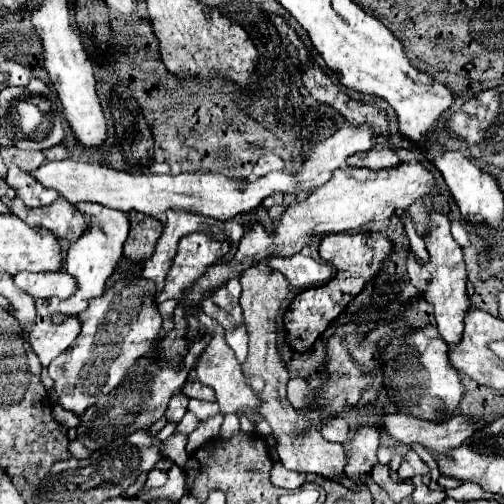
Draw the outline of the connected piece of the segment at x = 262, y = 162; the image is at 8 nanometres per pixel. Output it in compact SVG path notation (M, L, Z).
M268 154L268 156L262 156L256 166L254 166L254 178L260 178L260 176L266 176L268 172L274 172L274 170L286 170L286 162L276 156L276 154Z

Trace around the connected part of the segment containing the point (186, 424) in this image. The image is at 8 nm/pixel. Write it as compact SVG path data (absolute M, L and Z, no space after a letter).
M186 412L186 414L184 414L184 418L180 420L180 424L178 424L176 432L190 434L190 432L194 432L194 430L198 428L198 424L200 424L200 420L198 420L198 418L196 418L192 412Z

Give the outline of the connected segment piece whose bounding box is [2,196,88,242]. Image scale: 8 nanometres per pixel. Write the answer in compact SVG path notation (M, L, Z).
M18 196L12 200L10 198L2 198L2 200L12 210L14 216L22 218L24 222L28 222L32 226L36 226L36 224L44 226L50 232L54 232L54 236L66 238L70 242L76 242L88 226L86 218L66 198L56 198L56 202L52 202L48 206L40 206L40 208L24 206L24 202Z

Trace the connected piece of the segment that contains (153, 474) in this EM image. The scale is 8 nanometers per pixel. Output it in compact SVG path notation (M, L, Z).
M153 469L148 474L146 486L148 490L157 487L162 487L166 483L167 478L168 478L167 472L163 472L158 469Z

